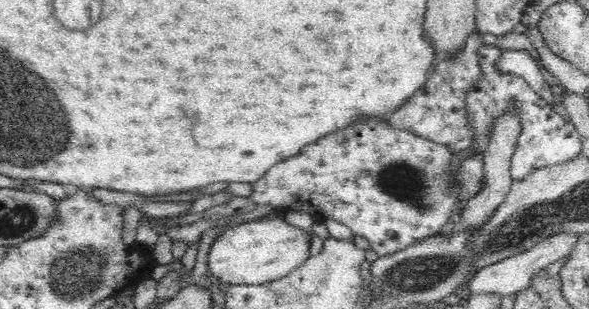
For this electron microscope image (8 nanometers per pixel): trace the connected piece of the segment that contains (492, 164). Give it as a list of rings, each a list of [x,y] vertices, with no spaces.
[[[509,106],[504,111],[504,114],[499,116],[494,123],[488,148],[484,153],[485,177],[483,177],[483,187],[481,187],[481,191],[475,197],[471,198],[471,201],[463,209],[463,218],[460,226],[462,229],[474,232],[483,227],[491,219],[491,215],[493,215],[495,209],[507,198],[514,183],[511,176],[511,168],[509,167],[511,167],[511,155],[513,155],[517,139],[519,139],[519,131],[521,131],[519,114]]]

